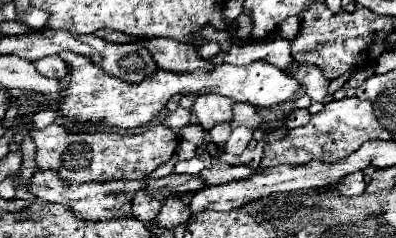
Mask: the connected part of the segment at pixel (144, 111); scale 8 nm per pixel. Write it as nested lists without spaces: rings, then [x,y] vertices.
[[[68,51],[60,52],[59,56],[70,66],[70,84],[62,96],[58,114],[68,122],[102,124],[102,126],[124,128],[124,130],[134,130],[150,124],[174,94],[198,96],[198,94],[214,92],[220,96],[230,96],[238,102],[250,102],[254,106],[270,108],[270,106],[294,100],[298,90],[298,84],[294,78],[290,78],[284,70],[264,60],[252,62],[248,66],[220,64],[220,66],[214,66],[212,70],[190,72],[190,74],[174,74],[158,68],[154,74],[146,76],[142,82],[126,82],[102,70],[100,66],[96,66],[88,56],[76,54],[76,60],[70,60],[72,53]]]

